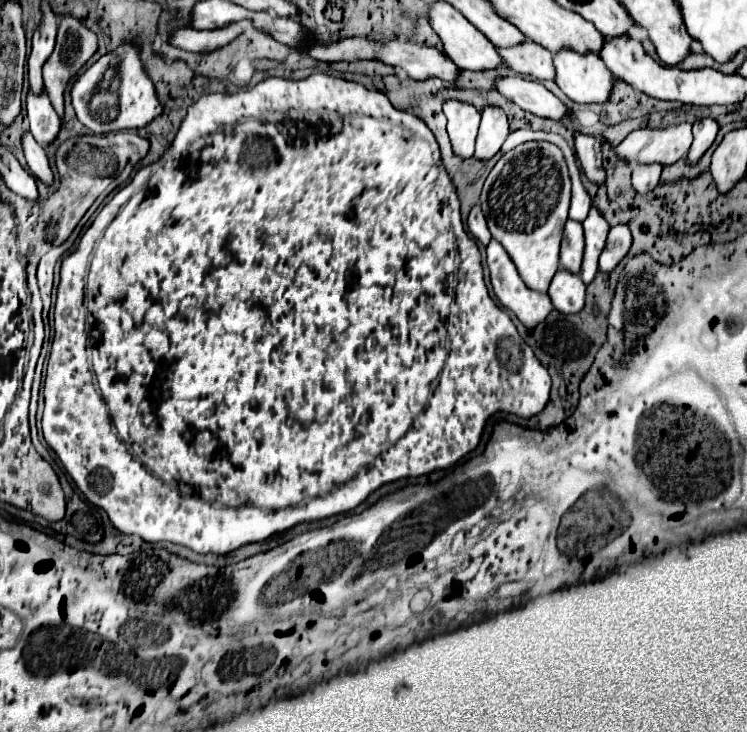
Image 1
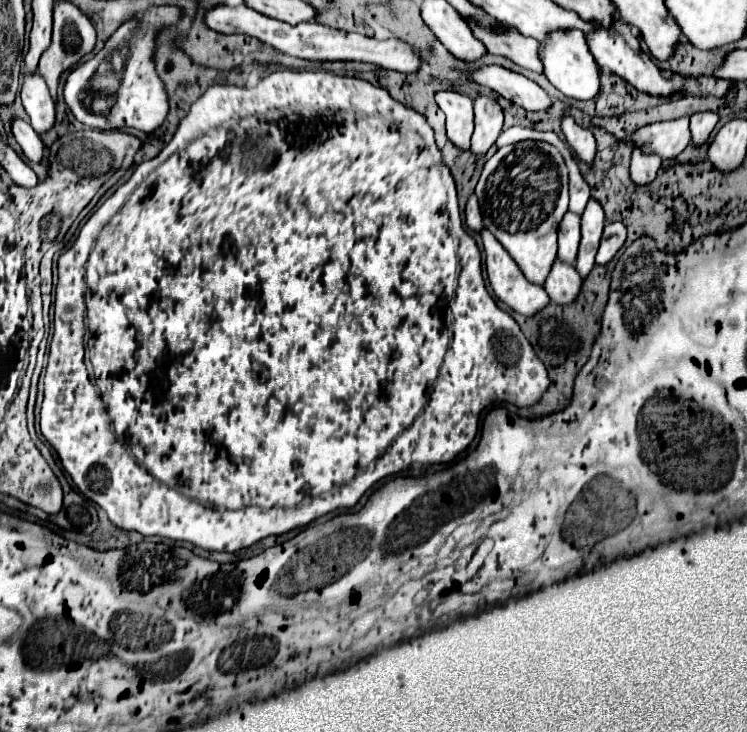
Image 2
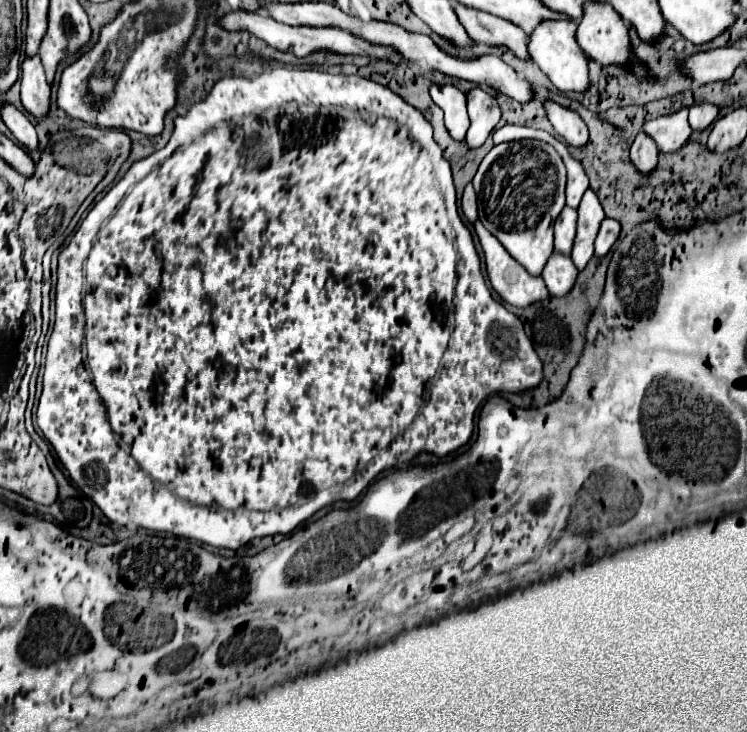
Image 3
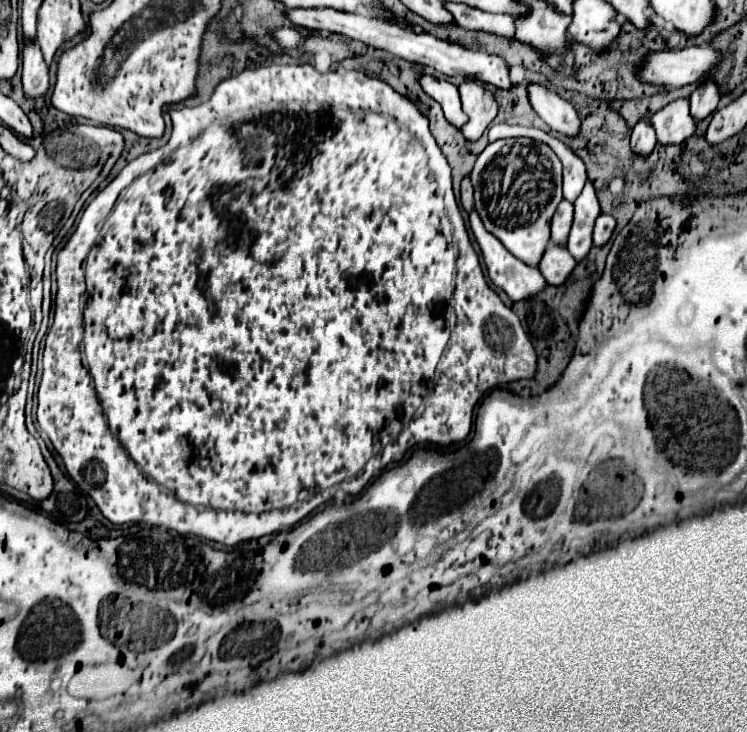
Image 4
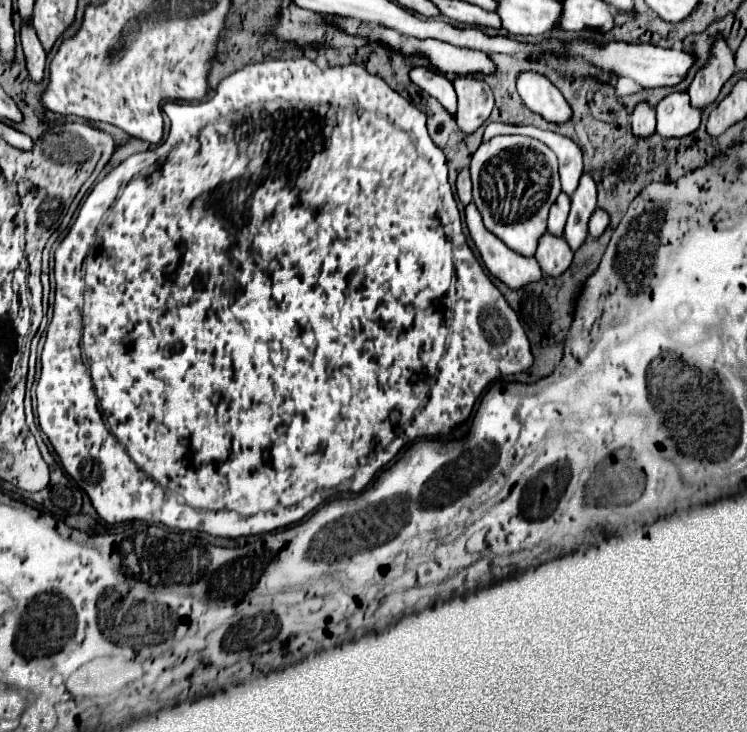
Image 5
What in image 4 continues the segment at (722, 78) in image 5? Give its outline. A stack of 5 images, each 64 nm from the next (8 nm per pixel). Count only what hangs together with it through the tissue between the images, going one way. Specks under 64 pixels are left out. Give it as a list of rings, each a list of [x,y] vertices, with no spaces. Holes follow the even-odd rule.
[[[708,78],[704,80],[692,94],[690,94],[690,112],[692,116],[700,122],[702,118],[710,116],[720,100],[720,92],[718,92],[718,84]]]

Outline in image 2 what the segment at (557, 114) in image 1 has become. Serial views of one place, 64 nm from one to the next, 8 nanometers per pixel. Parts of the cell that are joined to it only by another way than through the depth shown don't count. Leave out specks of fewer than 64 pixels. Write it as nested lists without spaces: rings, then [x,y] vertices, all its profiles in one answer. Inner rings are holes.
[[[490,64],[490,66],[476,68],[476,70],[466,70],[464,74],[472,82],[488,86],[496,94],[516,102],[518,106],[522,106],[526,110],[546,110],[552,104],[550,96],[536,82],[532,82],[532,80],[524,78],[522,74],[516,74],[508,68]]]

